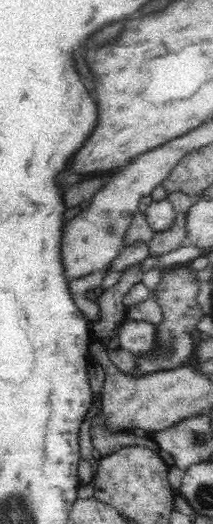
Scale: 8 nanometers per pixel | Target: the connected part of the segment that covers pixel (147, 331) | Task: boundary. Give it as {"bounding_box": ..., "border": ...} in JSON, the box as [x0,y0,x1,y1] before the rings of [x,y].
{"bounding_box":[117,318,157,357],"border":[[[128,318],[117,330],[120,347],[135,357],[150,355],[156,343],[157,328],[148,321],[132,321]]]}

